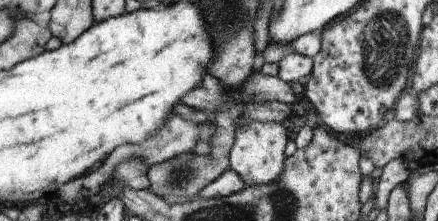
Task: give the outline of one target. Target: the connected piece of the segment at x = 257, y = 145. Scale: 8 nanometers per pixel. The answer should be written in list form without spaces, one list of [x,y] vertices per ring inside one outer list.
[[[249,122],[237,128],[237,144],[231,154],[231,168],[239,172],[245,186],[269,184],[283,172],[283,160],[287,160],[283,156],[283,146],[287,142],[287,132],[283,126],[285,124],[279,122]]]

